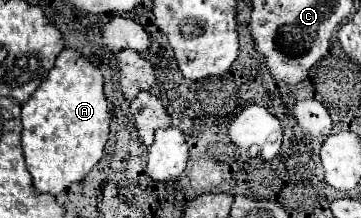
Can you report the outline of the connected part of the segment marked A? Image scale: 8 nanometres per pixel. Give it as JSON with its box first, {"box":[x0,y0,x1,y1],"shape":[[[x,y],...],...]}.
{"box":[21,49,111,195],"shape":[[[63,49],[47,79],[23,105],[21,145],[27,171],[39,193],[59,195],[81,181],[103,157],[111,125],[103,83],[97,65],[85,59],[77,49]]]}

